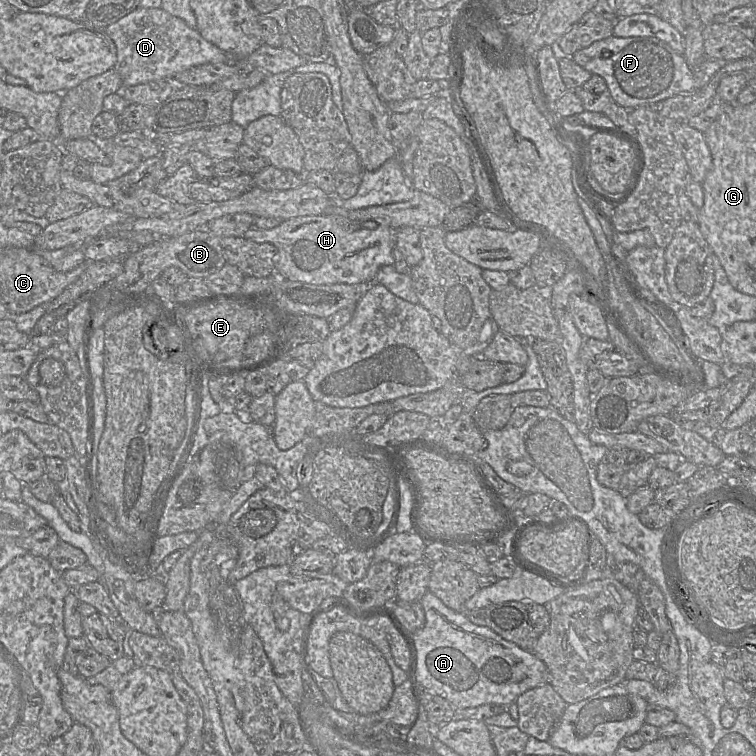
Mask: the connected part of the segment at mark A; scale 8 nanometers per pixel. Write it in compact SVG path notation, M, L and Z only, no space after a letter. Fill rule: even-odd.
M429 590L421 598L420 604L425 613L425 625L411 636L417 653L416 680L428 692L446 699L456 708L474 708L484 704L508 706L525 691L548 684L547 667L533 652L504 640L487 627L471 623L463 613L447 607Z

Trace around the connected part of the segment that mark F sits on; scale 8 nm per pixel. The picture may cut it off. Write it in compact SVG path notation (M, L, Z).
M613 35L577 51L572 58L591 74L603 77L613 100L627 110L665 100L679 93L696 91L707 84L710 78L724 65L723 61L705 57L700 66L691 69L686 63L684 55L677 53L668 44L655 37L645 36L623 38Z

